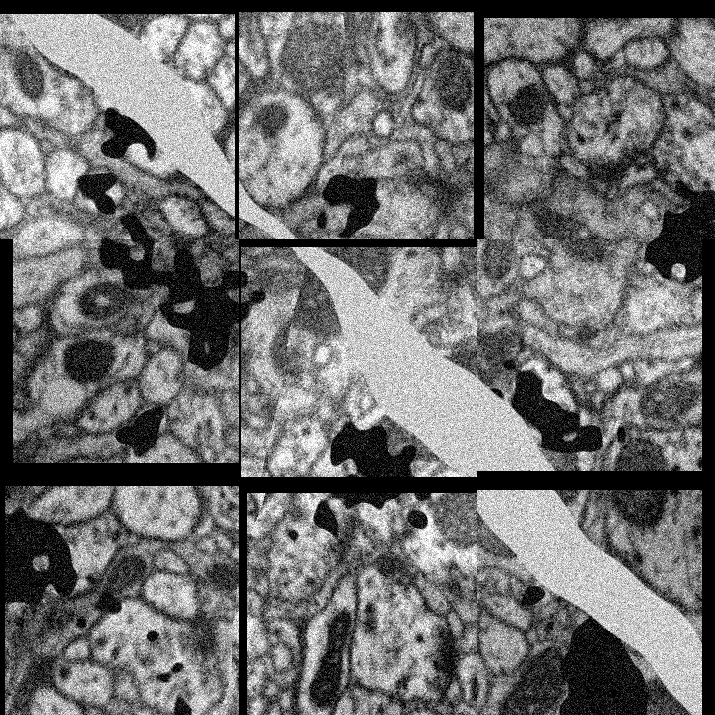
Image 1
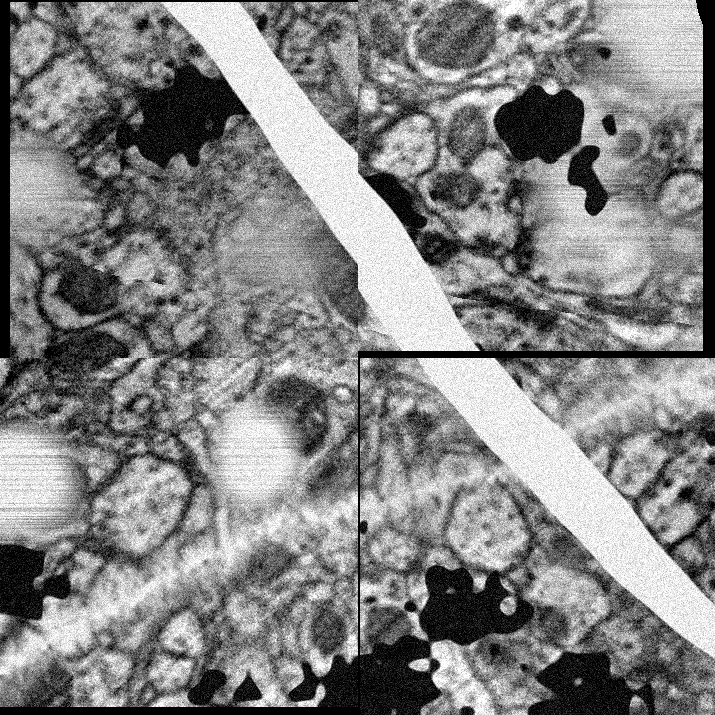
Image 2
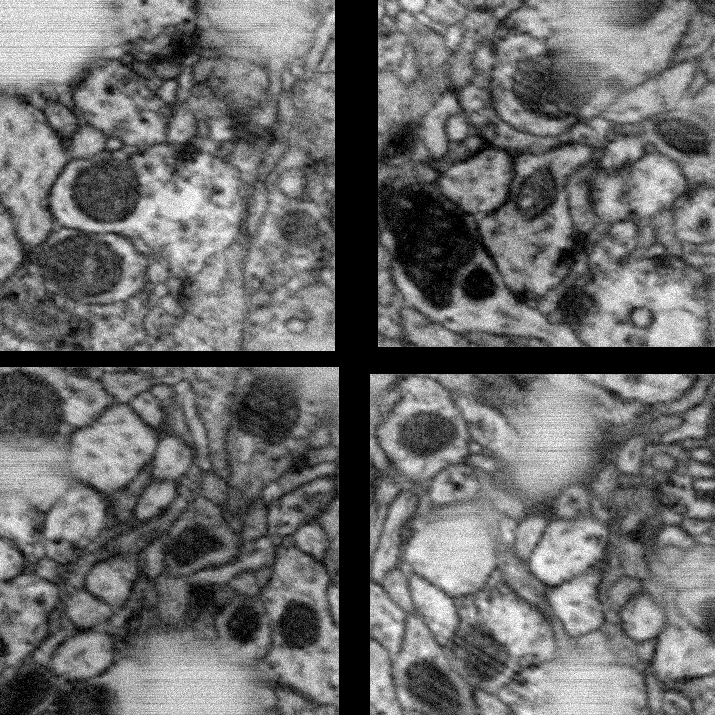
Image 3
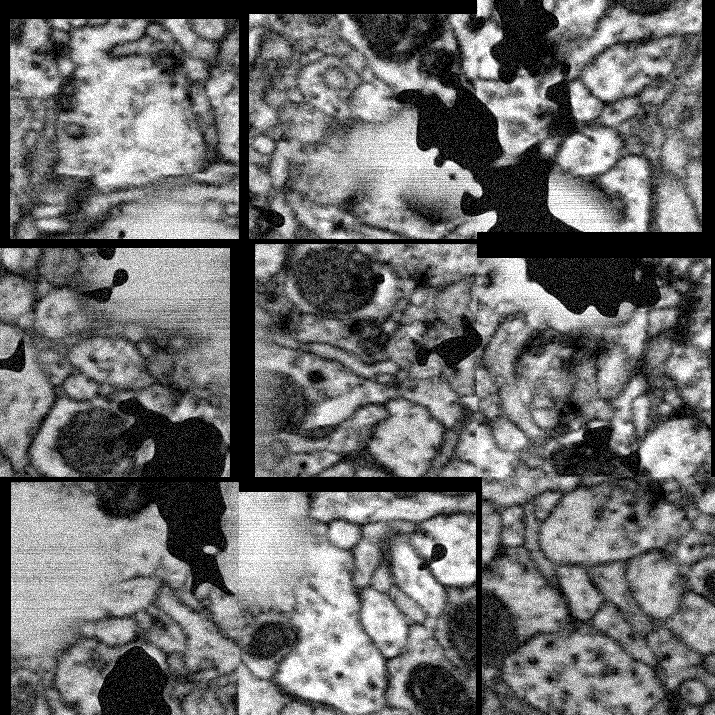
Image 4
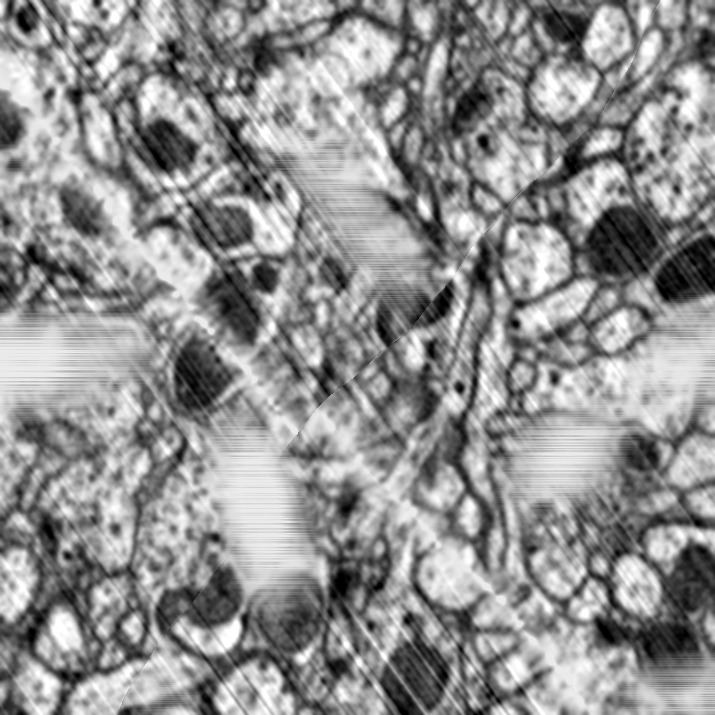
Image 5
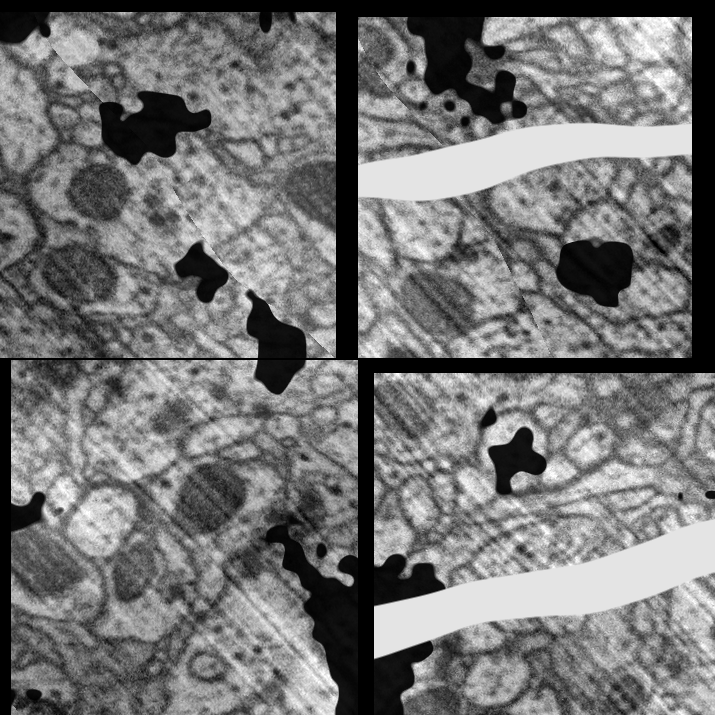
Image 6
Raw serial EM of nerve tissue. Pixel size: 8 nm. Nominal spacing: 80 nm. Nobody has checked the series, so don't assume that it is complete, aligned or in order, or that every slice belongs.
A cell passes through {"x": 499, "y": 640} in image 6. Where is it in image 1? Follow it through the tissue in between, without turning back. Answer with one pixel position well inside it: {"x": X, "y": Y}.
{"x": 64, "y": 168}

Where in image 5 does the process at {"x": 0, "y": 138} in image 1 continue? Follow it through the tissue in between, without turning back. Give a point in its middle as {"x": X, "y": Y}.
{"x": 637, "y": 585}

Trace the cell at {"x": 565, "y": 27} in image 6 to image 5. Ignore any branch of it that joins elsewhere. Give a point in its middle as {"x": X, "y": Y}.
{"x": 399, "y": 100}

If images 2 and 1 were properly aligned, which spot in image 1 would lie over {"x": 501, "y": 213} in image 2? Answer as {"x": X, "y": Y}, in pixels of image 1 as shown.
{"x": 433, "y": 553}

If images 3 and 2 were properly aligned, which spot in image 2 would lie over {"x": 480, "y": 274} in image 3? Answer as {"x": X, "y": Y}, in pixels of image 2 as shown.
{"x": 430, "y": 233}

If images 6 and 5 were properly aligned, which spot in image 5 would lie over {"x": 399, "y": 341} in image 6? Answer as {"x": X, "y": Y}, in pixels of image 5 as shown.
{"x": 657, "y": 283}

